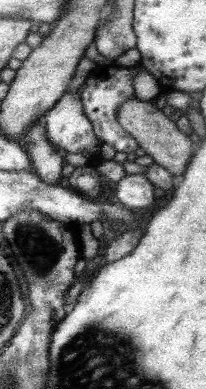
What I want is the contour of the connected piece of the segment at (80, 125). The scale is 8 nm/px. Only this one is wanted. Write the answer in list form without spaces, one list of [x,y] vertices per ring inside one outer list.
[[[85,83],[77,91],[67,91],[43,118],[43,124],[47,129],[47,140],[62,154],[87,152],[93,157],[101,153],[102,144],[94,133],[92,121],[82,110],[83,87]]]

